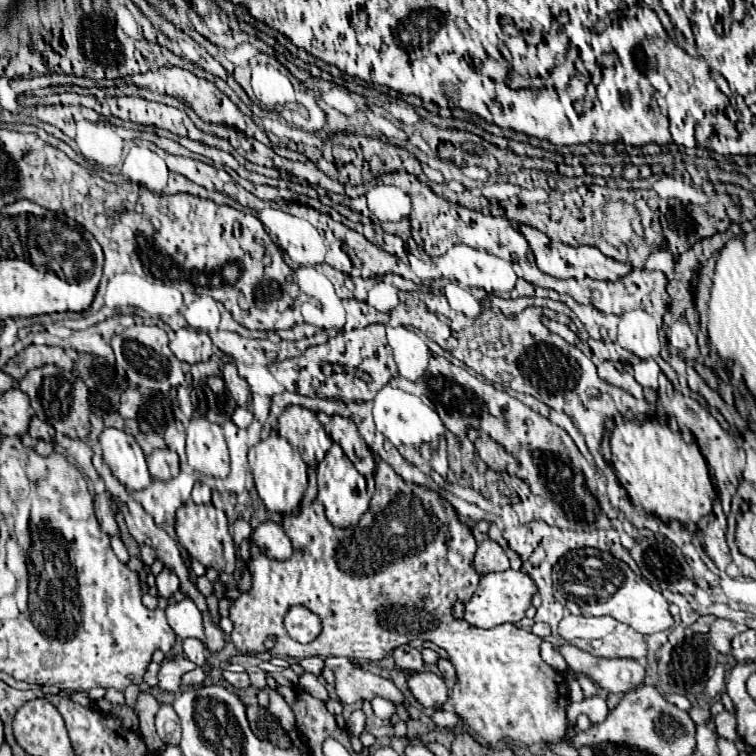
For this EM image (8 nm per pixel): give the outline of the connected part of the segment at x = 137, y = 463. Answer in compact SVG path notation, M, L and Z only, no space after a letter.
M105 429L99 435L99 445L103 449L103 461L111 467L113 475L127 487L127 491L139 491L151 485L153 479L147 471L145 455L131 433Z

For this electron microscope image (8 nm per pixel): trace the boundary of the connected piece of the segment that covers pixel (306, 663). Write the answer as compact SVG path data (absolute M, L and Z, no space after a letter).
M307 657L307 659L301 659L299 661L301 667L313 675L321 675L323 671L323 659L321 657Z

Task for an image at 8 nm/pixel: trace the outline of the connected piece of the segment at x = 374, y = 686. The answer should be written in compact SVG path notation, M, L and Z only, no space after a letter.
M327 657L325 667L335 673L335 689L341 703L369 701L375 695L393 703L403 703L401 691L389 679L355 667L347 657Z

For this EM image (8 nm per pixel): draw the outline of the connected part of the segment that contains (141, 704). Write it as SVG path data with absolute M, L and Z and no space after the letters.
M139 693L137 703L135 703L135 711L139 715L139 729L143 739L147 741L147 745L151 745L151 751L163 751L165 745L163 741L159 741L157 733L155 733L155 713L159 709L159 701L151 695L151 693Z

